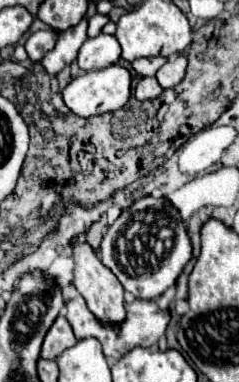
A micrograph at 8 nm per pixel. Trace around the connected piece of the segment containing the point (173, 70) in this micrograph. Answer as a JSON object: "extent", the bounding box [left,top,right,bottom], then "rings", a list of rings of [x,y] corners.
{"extent":[157,55,187,89],"rings":[[[183,55],[175,57],[175,59],[169,59],[159,71],[157,71],[157,81],[163,89],[169,89],[169,87],[175,87],[183,75],[185,75],[185,69],[187,69],[187,59]]]}

